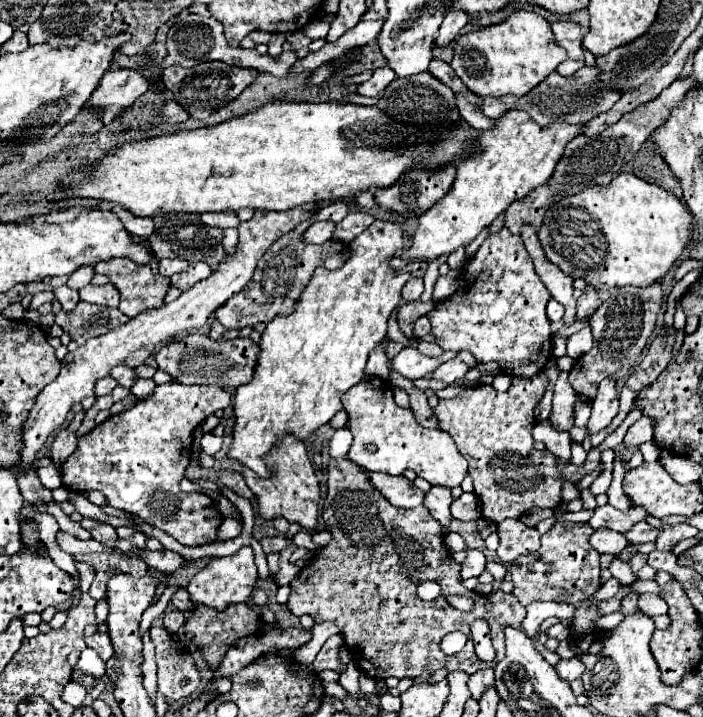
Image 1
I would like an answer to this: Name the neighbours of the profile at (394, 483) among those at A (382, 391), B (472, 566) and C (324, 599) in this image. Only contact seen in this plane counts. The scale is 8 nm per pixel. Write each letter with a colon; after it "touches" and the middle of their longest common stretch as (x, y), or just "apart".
A: touches (385, 472)
B: apart
C: touches (386, 498)

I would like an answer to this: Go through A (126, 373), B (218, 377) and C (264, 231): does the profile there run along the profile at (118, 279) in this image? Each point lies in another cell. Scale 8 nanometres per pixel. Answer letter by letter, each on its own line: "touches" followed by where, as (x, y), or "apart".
A: apart
B: apart
C: touches (146, 310)

